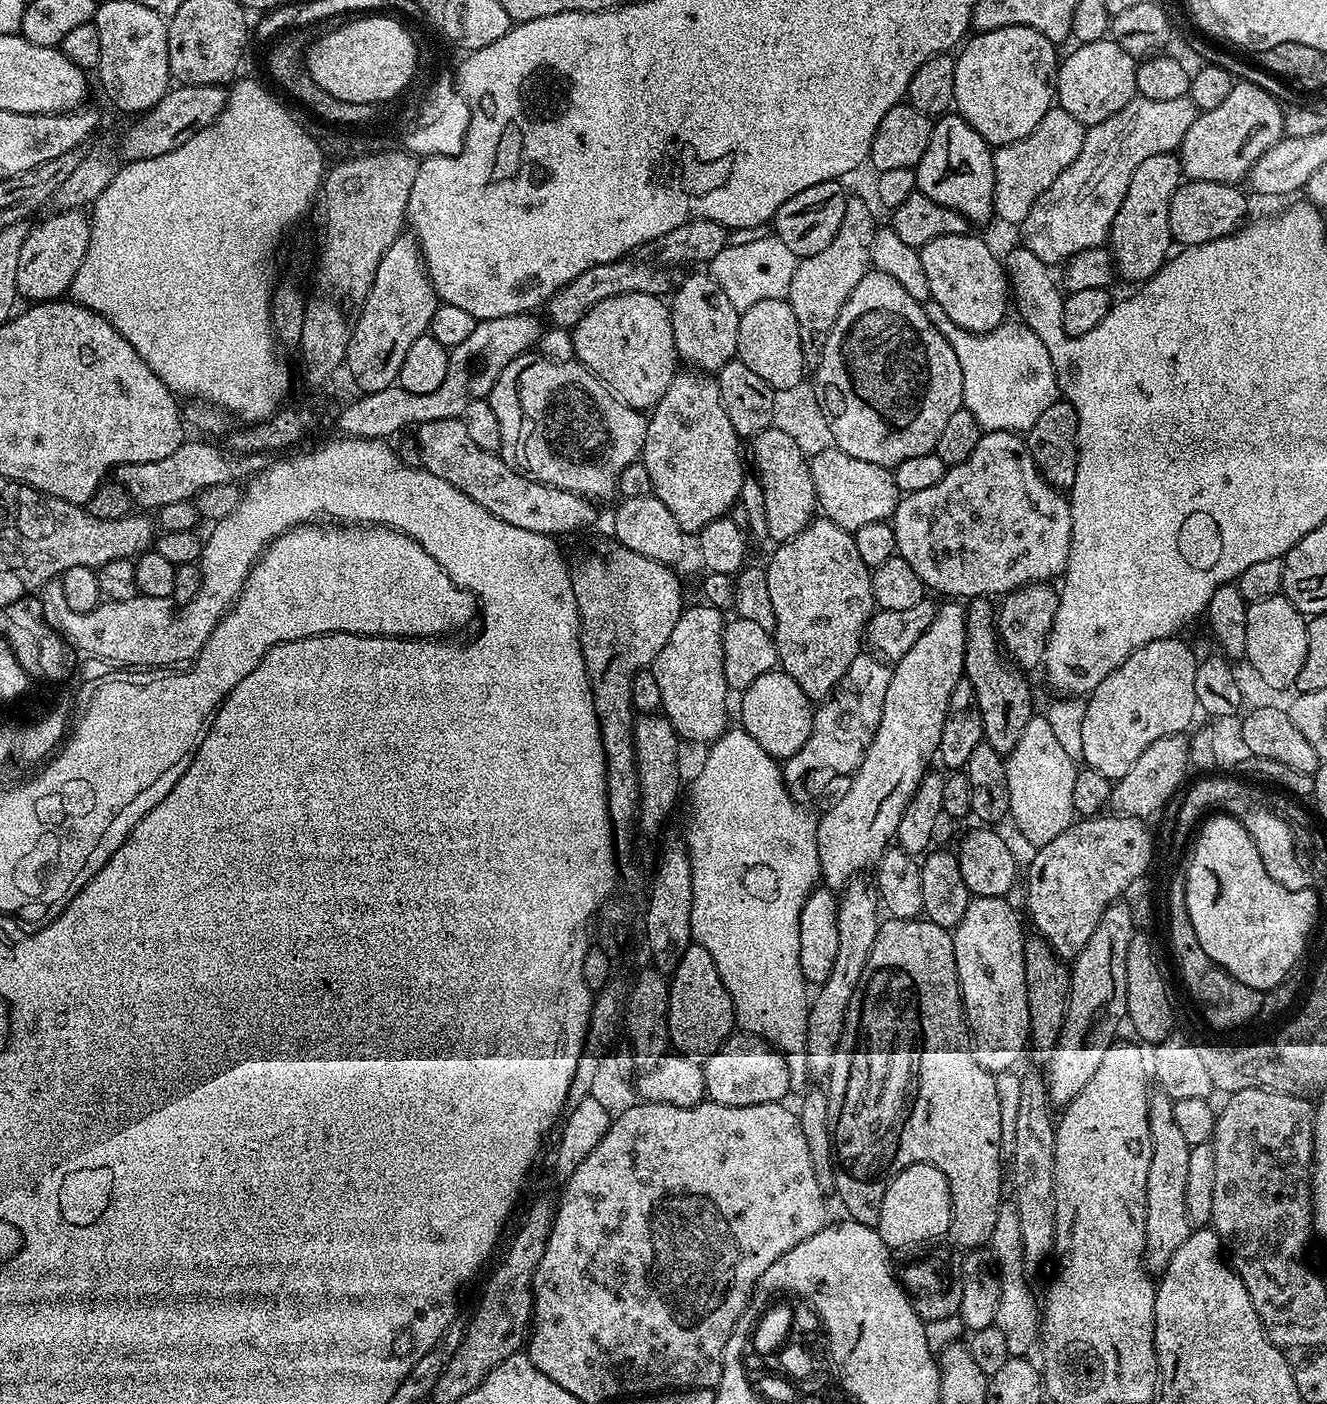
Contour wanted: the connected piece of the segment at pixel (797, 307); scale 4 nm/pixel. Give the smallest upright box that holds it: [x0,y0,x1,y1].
[786,199,878,366]

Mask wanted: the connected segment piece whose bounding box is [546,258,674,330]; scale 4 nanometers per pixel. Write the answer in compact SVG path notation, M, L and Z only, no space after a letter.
M625 258L599 264L586 270L586 274L578 274L578 278L574 278L574 282L562 286L562 290L558 290L555 296L550 297L546 305L546 311L552 315L553 322L560 328L571 330L594 305L606 298L614 298L618 294L634 294L635 292L662 296L673 289L674 280L672 284L672 278L667 273L669 272L667 269L645 262L640 258L632 259L636 258Z

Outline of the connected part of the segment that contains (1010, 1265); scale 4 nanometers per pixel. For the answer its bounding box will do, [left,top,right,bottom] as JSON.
[989,1200,1040,1358]

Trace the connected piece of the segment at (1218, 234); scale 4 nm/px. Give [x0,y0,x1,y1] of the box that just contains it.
[1170,180,1248,245]

